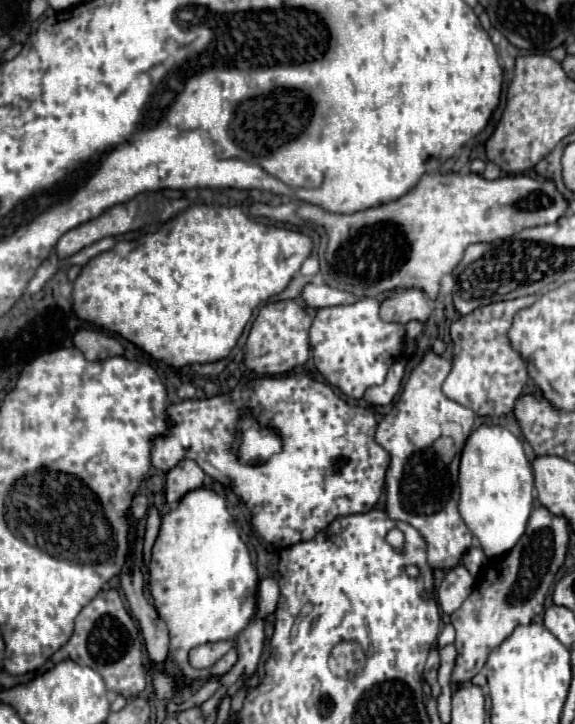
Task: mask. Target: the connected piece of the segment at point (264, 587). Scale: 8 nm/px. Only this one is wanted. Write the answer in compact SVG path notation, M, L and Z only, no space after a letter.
M272 577L260 579L258 583L258 593L256 593L256 615L266 617L274 613L276 603L278 603L278 583Z

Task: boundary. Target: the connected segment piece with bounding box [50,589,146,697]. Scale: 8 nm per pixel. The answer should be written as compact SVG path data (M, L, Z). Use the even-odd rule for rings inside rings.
M102 589L76 617L76 627L72 637L64 647L60 647L50 661L60 663L64 659L72 659L78 665L86 665L98 671L104 677L106 689L118 693L122 697L136 697L146 687L146 673L142 665L142 639L134 621L116 589Z

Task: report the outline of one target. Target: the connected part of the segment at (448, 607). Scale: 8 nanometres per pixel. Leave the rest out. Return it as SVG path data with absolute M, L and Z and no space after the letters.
M464 565L450 569L438 589L438 603L444 613L454 613L466 595L470 595L470 587L474 587L474 577L468 573Z

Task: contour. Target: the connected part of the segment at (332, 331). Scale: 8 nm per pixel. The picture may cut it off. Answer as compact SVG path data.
M374 297L358 299L352 305L318 309L310 327L314 365L332 387L338 387L346 397L360 399L368 387L384 383L388 367L404 349L404 335L404 325L380 319Z

